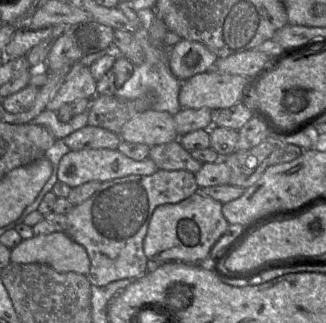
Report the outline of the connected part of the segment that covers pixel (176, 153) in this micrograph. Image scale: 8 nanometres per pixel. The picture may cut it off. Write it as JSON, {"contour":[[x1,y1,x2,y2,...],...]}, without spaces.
{"contour":[[178,140,151,147,148,158,154,161,159,170,184,170,195,174,202,166]]}

